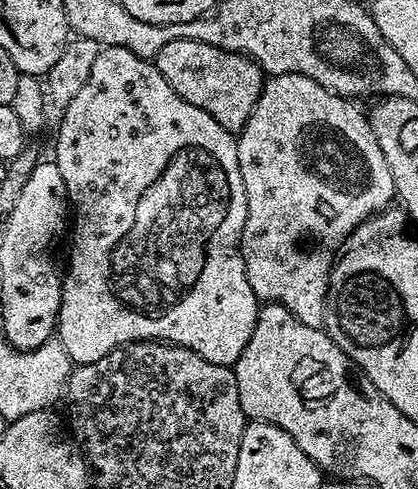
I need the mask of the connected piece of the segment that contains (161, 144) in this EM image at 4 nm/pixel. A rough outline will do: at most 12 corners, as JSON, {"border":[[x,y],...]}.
{"border":[[102,47],[53,161],[57,340],[234,367],[236,135]]}

